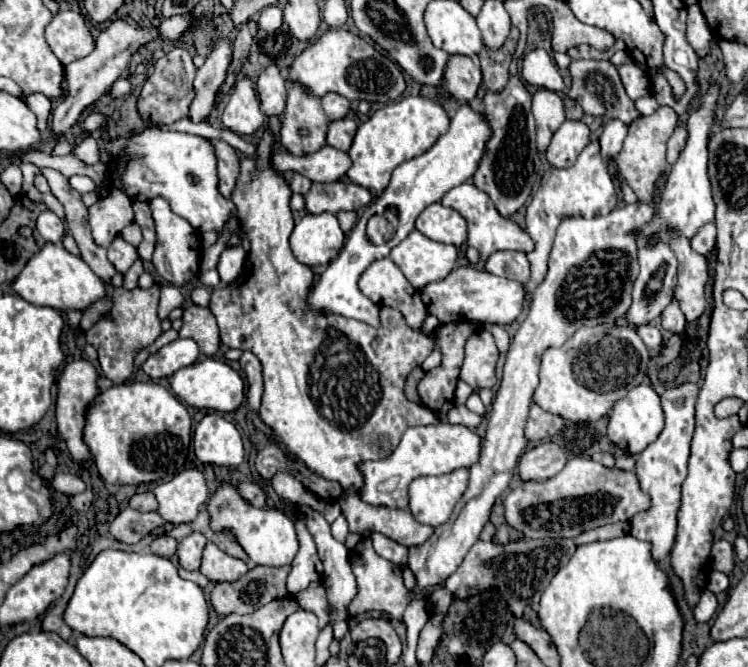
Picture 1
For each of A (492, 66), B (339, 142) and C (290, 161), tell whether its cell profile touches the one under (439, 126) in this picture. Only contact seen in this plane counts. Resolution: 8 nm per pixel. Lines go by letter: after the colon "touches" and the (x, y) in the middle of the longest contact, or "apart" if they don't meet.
A: apart
B: touches (353, 137)
C: touches (351, 163)

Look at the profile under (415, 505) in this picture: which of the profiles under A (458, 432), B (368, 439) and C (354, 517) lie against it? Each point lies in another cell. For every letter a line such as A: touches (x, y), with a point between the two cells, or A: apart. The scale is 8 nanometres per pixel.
A: touches (429, 475)
B: apart
C: touches (419, 521)

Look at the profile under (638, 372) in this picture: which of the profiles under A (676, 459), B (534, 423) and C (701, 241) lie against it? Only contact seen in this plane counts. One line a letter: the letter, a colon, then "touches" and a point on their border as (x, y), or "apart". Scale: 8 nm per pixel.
A: apart
B: touches (549, 411)
C: apart

